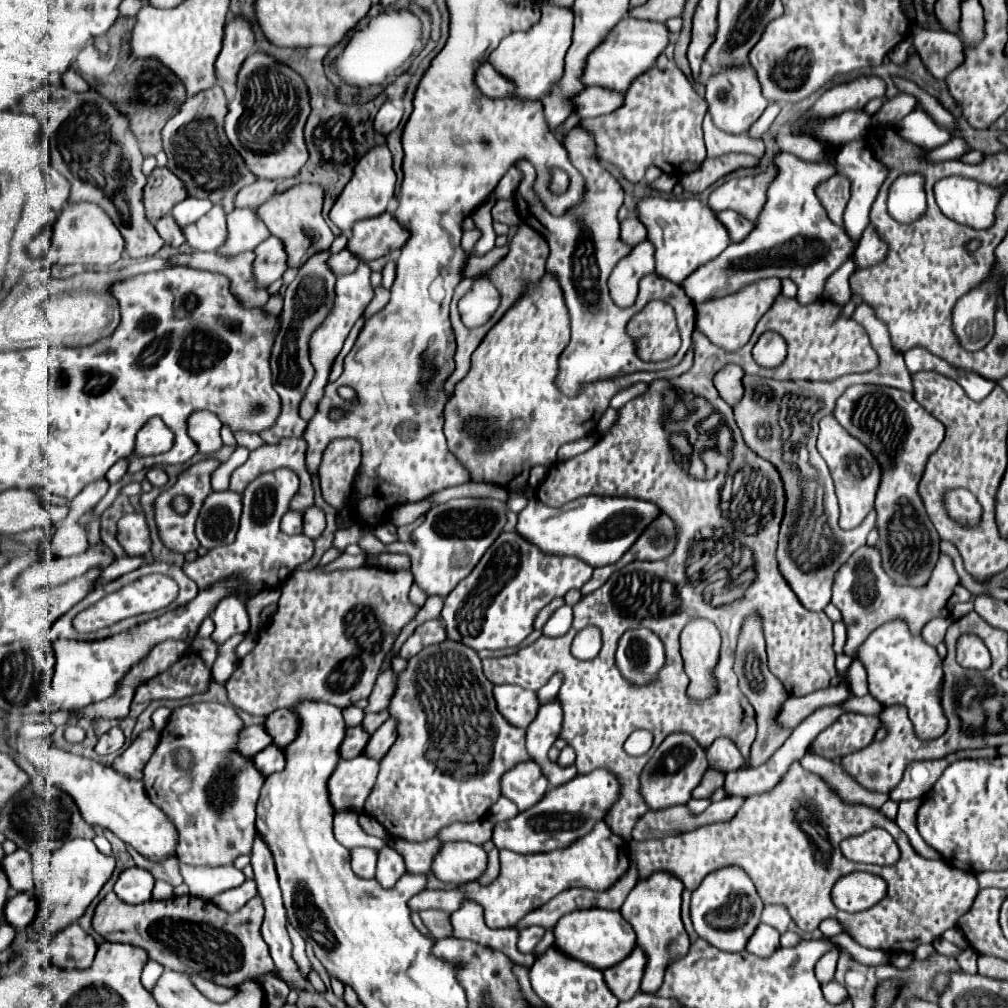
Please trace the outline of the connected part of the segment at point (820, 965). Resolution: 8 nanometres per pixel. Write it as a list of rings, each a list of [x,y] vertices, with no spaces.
[[[837,946],[837,950],[831,950],[827,952],[815,966],[815,976],[821,984],[827,984],[833,980],[833,974],[835,974],[835,964],[837,964],[837,954],[839,954],[841,946]]]

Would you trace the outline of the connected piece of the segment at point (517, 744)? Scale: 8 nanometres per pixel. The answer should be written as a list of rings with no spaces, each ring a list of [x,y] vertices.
[[[447,638],[441,644],[427,646],[409,658],[407,668],[395,674],[395,692],[387,712],[393,720],[397,720],[397,740],[379,762],[379,774],[363,810],[373,816],[387,834],[391,834],[391,838],[419,842],[433,838],[437,830],[447,824],[477,822],[485,818],[489,808],[501,796],[501,774],[511,770],[517,762],[529,760],[525,750],[525,730],[511,726],[499,714],[493,698],[493,684],[485,678],[477,652],[463,642]]]

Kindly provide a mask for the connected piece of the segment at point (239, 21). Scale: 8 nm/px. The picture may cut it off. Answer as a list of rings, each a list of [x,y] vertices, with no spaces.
[[[235,18],[225,28],[223,36],[223,48],[215,62],[215,74],[219,82],[237,82],[237,72],[245,58],[255,52],[253,46],[253,34],[249,28],[249,22],[243,18]]]

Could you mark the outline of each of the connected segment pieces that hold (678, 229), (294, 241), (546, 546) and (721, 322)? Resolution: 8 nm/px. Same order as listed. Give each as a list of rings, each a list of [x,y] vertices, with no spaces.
[[[645,196],[637,202],[637,218],[647,228],[647,238],[655,246],[655,274],[681,282],[697,266],[713,260],[729,246],[729,234],[715,214],[699,200],[667,200],[661,196]]]
[[[293,186],[287,192],[271,196],[267,202],[263,202],[255,212],[265,222],[269,232],[277,236],[283,242],[285,254],[287,254],[287,268],[301,268],[311,256],[319,252],[329,252],[335,234],[329,230],[329,226],[323,220],[321,214],[323,208],[323,194],[319,186]]]
[[[583,496],[569,502],[569,508],[557,510],[547,508],[539,500],[529,500],[529,504],[519,512],[515,532],[529,544],[537,546],[543,554],[553,556],[573,556],[585,564],[599,568],[615,564],[639,538],[641,530],[657,518],[659,508],[651,502],[635,498],[609,498],[609,496]]]
[[[779,278],[757,280],[757,282],[746,286],[739,292],[696,305],[696,327],[715,346],[719,346],[727,352],[735,352],[735,350],[743,348],[749,342],[749,338],[755,330],[755,324],[773,306],[773,302],[777,300],[779,294],[781,294],[781,280]]]

